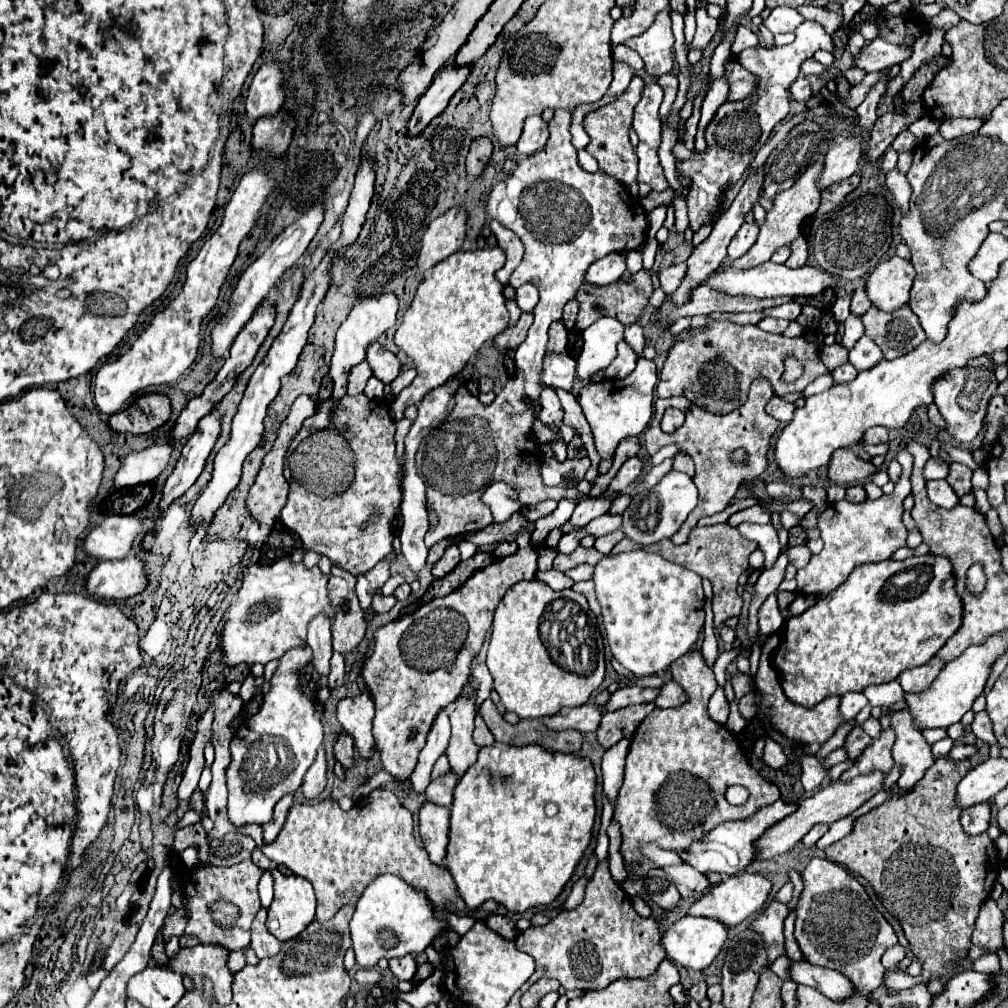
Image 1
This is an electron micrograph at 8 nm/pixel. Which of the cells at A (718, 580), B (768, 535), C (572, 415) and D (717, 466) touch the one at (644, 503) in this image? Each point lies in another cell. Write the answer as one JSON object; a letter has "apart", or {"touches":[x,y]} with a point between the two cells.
{"A":{"touches":[656,542]},"B":"apart","C":"apart","D":{"touches":[693,509]}}

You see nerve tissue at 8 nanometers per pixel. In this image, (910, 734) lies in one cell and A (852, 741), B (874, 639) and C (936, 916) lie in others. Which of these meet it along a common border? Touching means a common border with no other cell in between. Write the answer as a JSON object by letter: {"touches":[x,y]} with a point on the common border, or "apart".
{"A":"apart","B":"apart","C":{"touches":[922,776]}}

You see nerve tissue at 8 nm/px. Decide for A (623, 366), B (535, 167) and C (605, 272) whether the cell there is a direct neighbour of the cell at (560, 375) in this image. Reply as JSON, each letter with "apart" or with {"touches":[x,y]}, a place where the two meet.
{"A":"apart","B":{"touches":[541,370]},"C":"apart"}

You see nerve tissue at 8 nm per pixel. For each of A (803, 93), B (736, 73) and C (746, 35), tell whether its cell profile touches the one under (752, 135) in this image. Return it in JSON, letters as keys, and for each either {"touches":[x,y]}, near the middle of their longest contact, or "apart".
{"A":{"touches":[792,82]},"B":{"touches":[752,73]},"C":{"touches":[747,47]}}

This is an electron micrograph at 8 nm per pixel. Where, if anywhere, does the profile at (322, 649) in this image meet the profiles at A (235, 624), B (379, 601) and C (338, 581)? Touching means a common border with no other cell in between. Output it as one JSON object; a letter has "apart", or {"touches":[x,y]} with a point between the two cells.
{"A":{"touches":[311,619]},"B":"apart","C":{"touches":[331,636]}}

